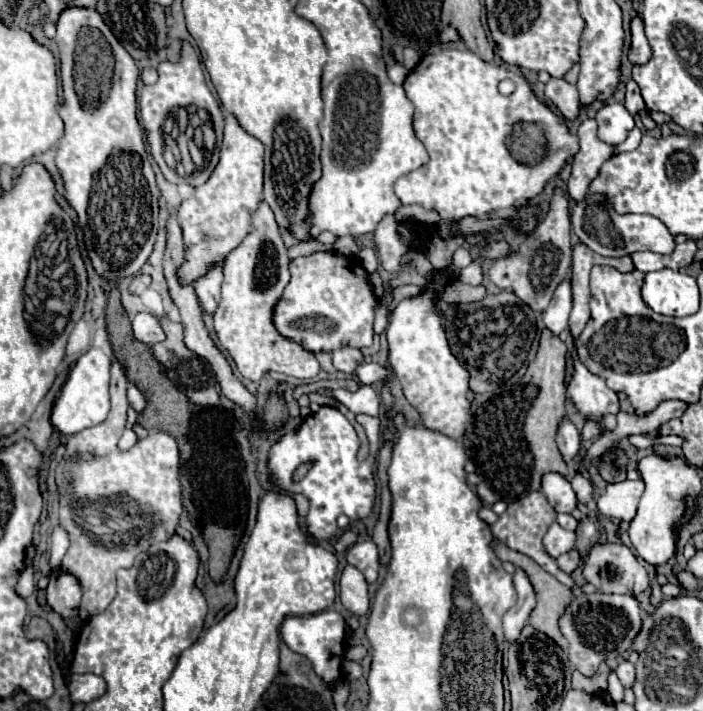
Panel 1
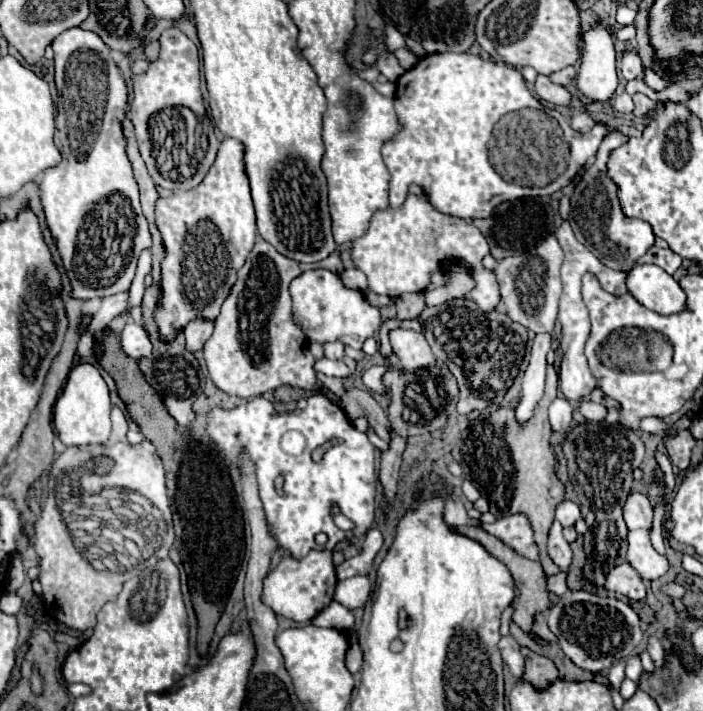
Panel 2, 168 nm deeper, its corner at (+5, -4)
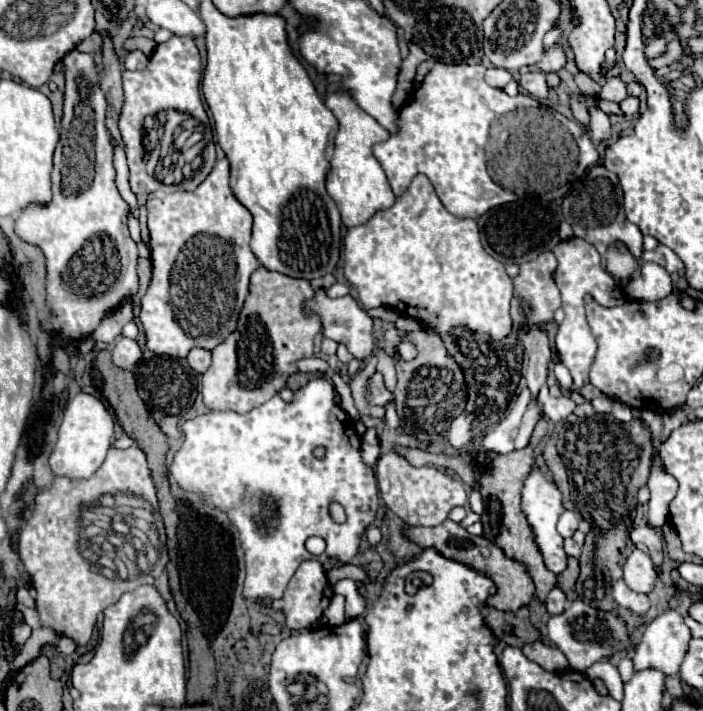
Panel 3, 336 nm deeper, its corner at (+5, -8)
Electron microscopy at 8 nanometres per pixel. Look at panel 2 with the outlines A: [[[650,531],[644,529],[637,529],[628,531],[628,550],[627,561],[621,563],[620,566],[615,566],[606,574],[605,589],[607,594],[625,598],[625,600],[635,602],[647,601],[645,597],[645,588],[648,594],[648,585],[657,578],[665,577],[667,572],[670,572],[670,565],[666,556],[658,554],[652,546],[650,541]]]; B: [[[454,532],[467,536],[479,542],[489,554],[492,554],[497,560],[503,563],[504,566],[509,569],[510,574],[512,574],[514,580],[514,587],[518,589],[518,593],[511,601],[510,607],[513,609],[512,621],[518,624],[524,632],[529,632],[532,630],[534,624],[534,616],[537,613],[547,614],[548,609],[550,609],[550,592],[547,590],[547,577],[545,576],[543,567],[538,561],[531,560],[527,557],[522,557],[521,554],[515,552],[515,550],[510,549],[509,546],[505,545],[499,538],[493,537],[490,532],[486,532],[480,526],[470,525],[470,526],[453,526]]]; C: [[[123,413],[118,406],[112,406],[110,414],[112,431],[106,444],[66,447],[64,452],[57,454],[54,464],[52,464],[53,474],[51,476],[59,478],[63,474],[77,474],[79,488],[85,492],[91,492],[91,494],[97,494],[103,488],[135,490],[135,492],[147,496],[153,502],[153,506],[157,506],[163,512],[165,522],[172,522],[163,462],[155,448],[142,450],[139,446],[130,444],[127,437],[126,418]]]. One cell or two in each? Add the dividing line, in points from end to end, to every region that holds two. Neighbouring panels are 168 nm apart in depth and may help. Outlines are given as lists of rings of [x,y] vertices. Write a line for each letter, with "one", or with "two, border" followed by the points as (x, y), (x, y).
A: two, border (627, 560), (636, 573), (647, 585)
B: one
C: one

